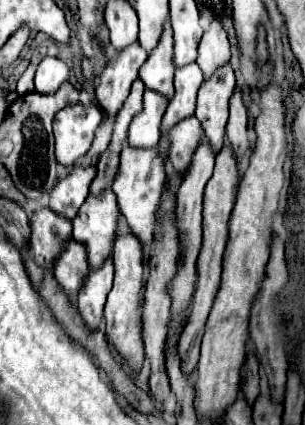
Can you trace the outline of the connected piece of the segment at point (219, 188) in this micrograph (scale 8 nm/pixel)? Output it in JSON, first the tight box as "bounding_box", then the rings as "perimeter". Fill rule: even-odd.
{"bounding_box":[179,139,241,375],"perimeter":[[[225,139],[221,151],[217,153],[217,163],[215,163],[213,177],[209,179],[209,183],[205,187],[205,201],[203,201],[203,247],[201,247],[199,261],[197,261],[199,281],[197,281],[197,289],[195,289],[195,295],[193,295],[191,315],[189,315],[189,321],[187,321],[185,331],[181,335],[181,341],[179,341],[183,373],[187,373],[187,375],[191,375],[195,365],[197,365],[199,347],[201,347],[201,339],[203,339],[203,333],[205,333],[205,323],[207,323],[209,311],[213,307],[215,295],[219,291],[219,285],[221,285],[221,257],[223,257],[225,243],[227,243],[227,223],[229,223],[229,217],[231,217],[231,211],[233,211],[233,205],[235,205],[235,193],[237,193],[239,181],[241,181],[241,173],[239,173],[239,167],[237,167],[237,159],[233,155],[231,143]]]}

